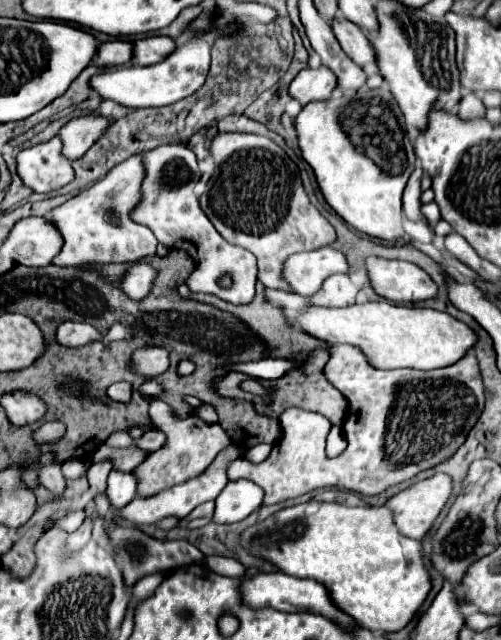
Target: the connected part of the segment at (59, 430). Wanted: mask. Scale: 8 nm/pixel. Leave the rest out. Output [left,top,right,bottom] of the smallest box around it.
[35,422,65,442]

